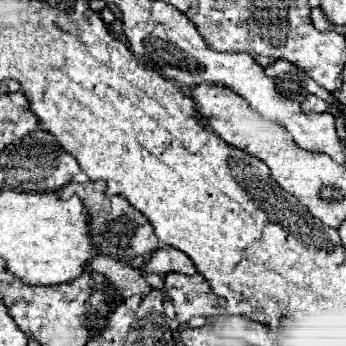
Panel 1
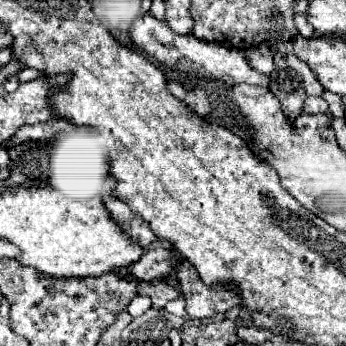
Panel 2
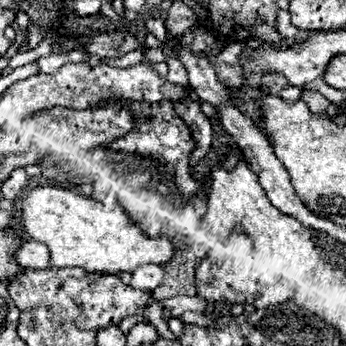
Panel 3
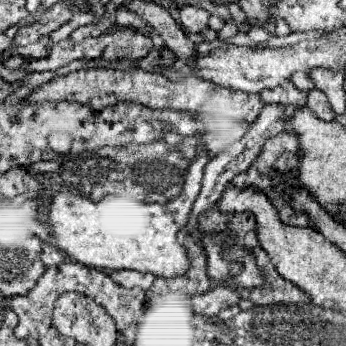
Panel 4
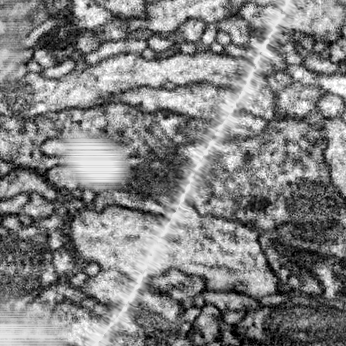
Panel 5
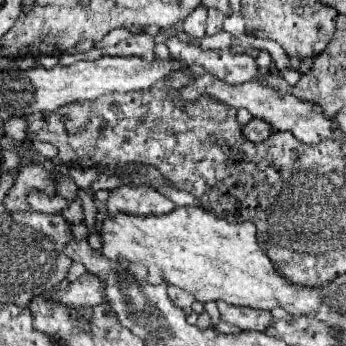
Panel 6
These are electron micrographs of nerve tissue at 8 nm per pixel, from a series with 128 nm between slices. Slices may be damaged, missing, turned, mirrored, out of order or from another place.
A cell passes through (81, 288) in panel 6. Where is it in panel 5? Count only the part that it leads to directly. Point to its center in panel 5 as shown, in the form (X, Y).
(110, 287)

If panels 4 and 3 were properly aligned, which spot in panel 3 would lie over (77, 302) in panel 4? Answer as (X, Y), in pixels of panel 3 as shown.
(82, 304)

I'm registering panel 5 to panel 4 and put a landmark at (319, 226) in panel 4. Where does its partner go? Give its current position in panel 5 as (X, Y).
(322, 220)

